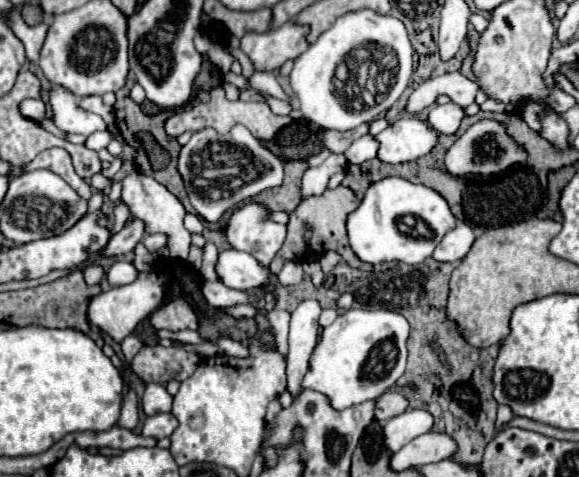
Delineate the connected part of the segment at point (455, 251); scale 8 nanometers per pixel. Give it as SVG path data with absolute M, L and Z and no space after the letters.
M458 221L458 227L454 227L454 231L448 231L444 235L440 245L432 253L432 257L436 261L442 261L442 263L444 261L450 261L450 263L452 261L462 261L468 255L474 241L476 241L474 231L466 223Z

